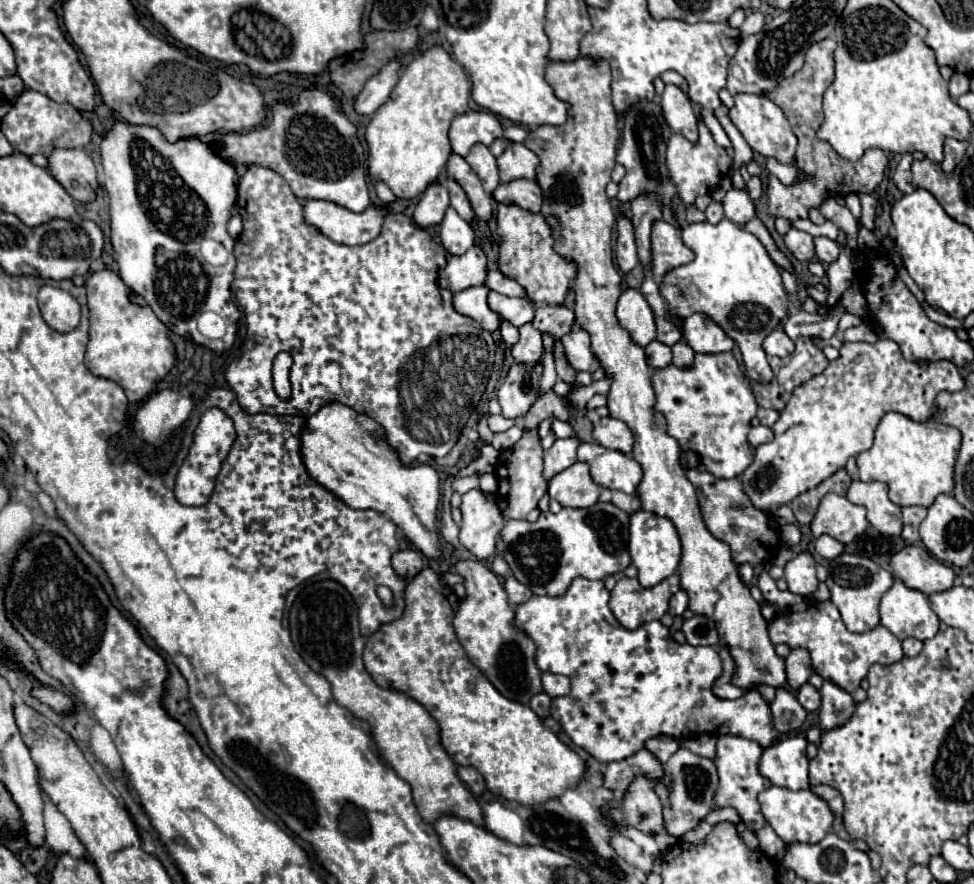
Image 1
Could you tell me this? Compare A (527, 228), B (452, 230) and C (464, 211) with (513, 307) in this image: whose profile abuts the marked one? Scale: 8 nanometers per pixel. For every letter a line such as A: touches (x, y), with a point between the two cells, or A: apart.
A: touches (531, 300)
B: apart
C: apart

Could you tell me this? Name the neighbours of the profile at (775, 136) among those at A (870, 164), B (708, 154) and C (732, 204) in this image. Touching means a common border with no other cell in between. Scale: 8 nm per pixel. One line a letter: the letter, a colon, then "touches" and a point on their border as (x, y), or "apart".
A: touches (788, 122)
B: apart
C: apart

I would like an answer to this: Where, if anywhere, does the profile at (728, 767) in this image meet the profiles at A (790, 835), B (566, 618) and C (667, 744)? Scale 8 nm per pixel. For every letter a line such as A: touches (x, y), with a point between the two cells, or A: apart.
A: touches (760, 806)
B: touches (744, 737)
C: apart

